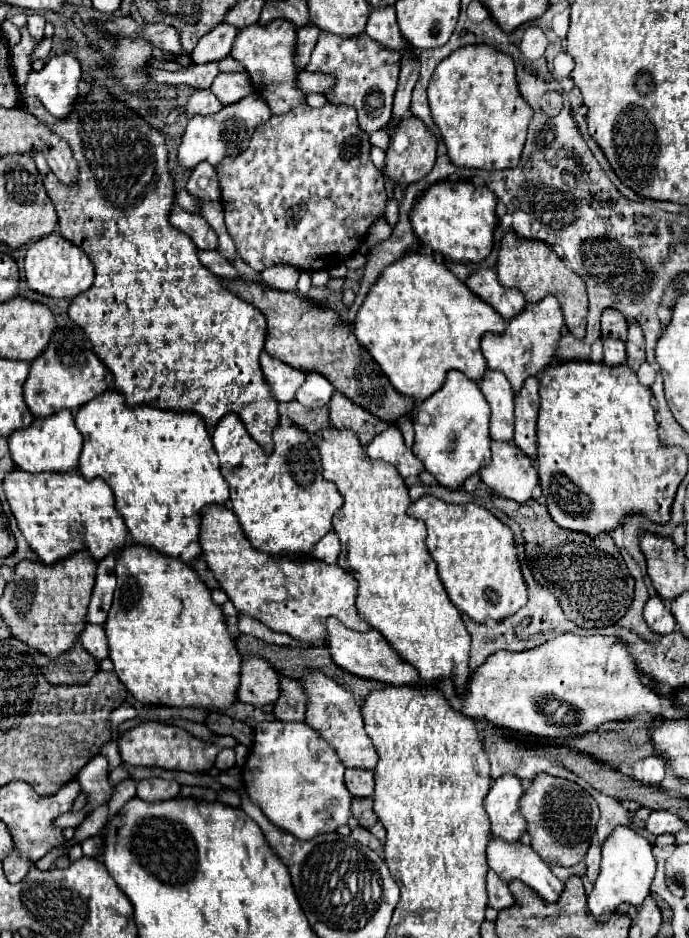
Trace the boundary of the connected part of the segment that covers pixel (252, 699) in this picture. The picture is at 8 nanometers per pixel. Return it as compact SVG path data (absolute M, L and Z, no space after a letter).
M247 658L243 660L241 670L241 686L239 686L239 700L253 706L267 706L275 704L279 698L279 674L273 666L261 658Z

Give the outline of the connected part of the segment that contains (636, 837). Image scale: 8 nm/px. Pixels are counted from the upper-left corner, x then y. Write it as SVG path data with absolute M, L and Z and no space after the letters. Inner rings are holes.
M617 826L611 836L603 842L603 860L601 872L595 880L595 886L589 894L589 910L599 922L607 922L611 914L617 912L617 906L631 904L641 906L643 900L651 894L651 882L655 878L657 862L651 852L651 844L637 832L627 826Z

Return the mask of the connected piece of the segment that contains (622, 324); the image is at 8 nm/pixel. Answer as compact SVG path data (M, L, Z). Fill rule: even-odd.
M609 308L603 312L601 316L601 332L603 336L609 336L609 338L617 338L617 340L625 340L627 336L627 320L621 312Z

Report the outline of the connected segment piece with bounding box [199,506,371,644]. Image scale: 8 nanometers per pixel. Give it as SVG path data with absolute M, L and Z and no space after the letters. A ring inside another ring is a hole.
M209 506L207 512L203 512L203 524L201 524L201 536L199 536L203 558L207 560L211 572L219 580L221 588L227 592L229 600L235 604L235 608L241 614L253 616L255 620L263 622L275 632L289 634L303 642L325 642L327 640L327 618L335 616L343 624L347 624L353 630L365 632L371 626L359 616L355 608L357 598L357 582L355 578L343 570L341 566L329 566L321 560L291 560L291 558L275 558L269 554L263 554L251 546L247 536L243 534L243 528L233 514L229 506Z

